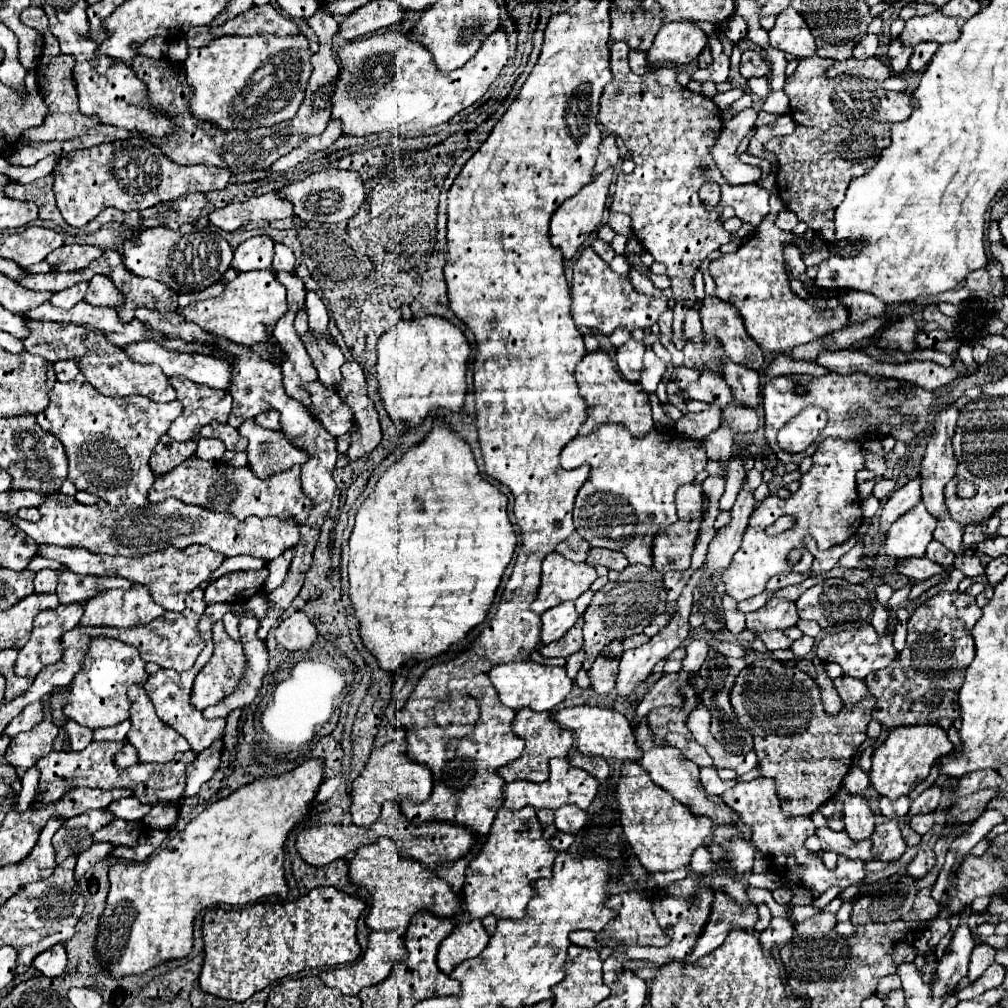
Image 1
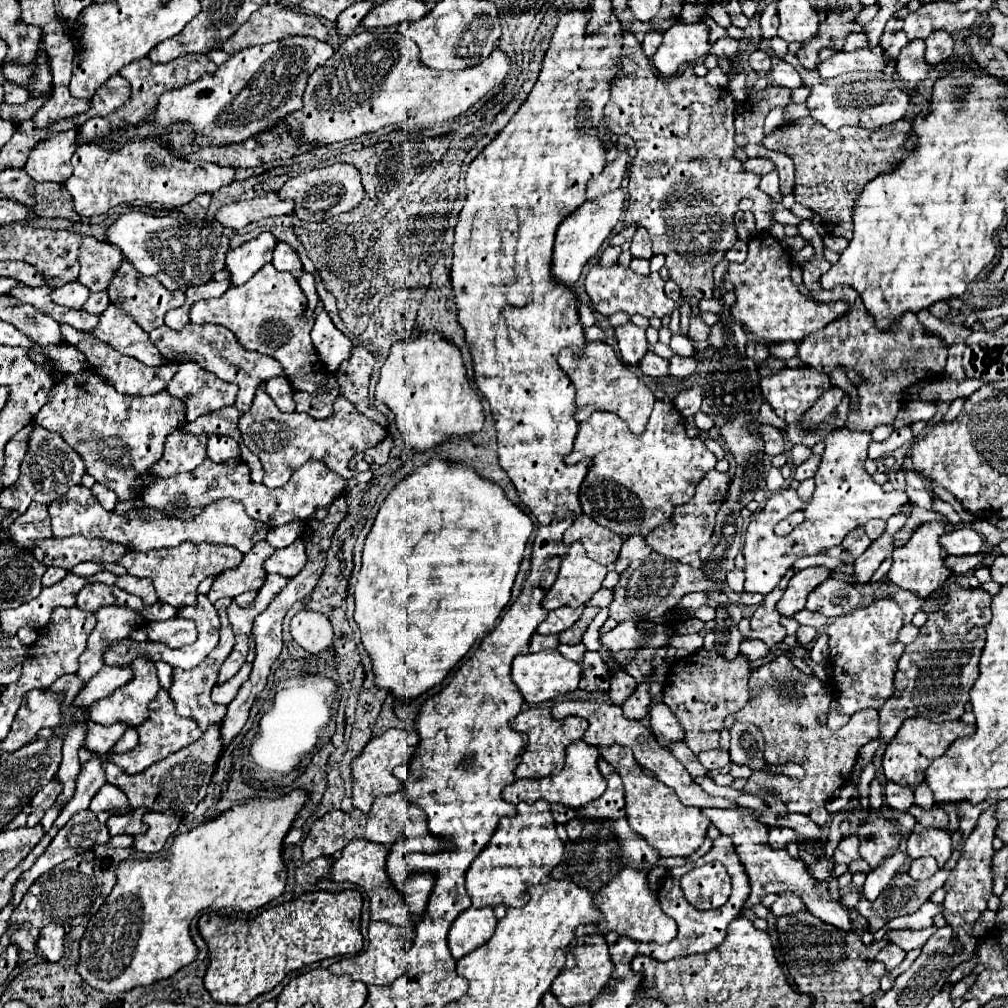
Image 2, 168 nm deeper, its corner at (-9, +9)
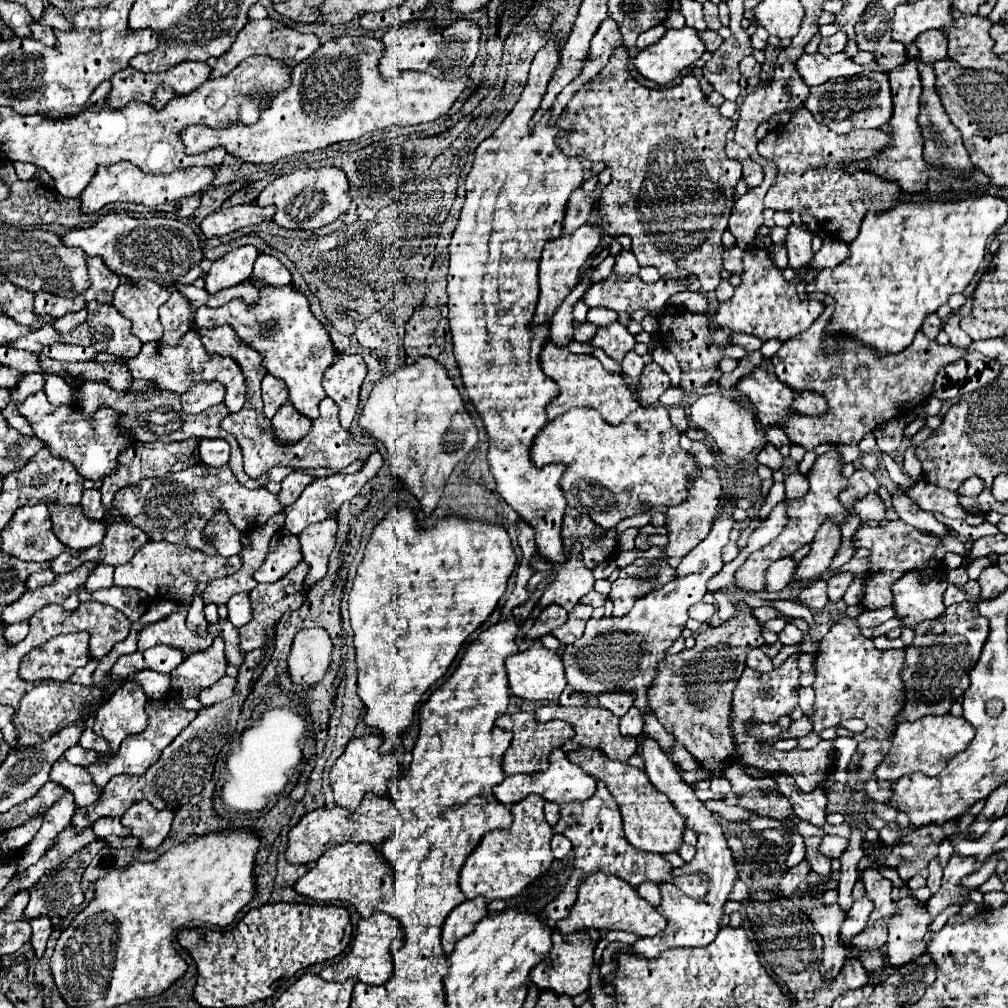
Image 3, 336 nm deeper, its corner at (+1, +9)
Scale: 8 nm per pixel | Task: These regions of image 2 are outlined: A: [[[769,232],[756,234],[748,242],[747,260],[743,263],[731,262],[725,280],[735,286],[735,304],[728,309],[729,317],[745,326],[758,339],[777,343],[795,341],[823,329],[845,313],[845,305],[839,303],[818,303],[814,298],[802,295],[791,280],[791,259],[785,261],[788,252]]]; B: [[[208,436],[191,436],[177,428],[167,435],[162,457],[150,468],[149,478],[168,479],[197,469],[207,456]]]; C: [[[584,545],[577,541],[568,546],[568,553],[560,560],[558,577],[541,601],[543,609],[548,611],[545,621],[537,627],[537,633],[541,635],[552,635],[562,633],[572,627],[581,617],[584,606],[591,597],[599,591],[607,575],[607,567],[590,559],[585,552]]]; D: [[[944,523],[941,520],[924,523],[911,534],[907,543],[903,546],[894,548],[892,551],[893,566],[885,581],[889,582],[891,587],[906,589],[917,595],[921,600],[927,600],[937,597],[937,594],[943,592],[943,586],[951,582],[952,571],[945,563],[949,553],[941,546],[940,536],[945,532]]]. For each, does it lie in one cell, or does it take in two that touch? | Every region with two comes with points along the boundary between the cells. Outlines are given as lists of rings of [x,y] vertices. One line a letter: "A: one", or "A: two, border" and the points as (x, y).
A: one
B: one
C: two, border (583, 606), (573, 608), (564, 605), (548, 612)
D: one

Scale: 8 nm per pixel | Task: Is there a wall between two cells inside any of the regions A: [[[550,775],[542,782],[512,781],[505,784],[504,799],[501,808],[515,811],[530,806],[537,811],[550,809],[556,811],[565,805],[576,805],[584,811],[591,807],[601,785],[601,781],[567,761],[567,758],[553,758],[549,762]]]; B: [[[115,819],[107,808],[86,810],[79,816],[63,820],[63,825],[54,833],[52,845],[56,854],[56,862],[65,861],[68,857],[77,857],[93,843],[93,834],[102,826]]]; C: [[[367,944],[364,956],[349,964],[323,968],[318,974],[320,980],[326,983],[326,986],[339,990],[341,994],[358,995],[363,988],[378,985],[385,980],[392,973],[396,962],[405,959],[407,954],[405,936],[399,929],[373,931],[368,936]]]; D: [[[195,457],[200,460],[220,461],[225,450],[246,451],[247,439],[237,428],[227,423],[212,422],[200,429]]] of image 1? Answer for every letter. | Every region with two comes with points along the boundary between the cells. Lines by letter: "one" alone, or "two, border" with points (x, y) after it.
A: one
B: one
C: one
D: two, border (199, 437), (216, 438), (226, 449)

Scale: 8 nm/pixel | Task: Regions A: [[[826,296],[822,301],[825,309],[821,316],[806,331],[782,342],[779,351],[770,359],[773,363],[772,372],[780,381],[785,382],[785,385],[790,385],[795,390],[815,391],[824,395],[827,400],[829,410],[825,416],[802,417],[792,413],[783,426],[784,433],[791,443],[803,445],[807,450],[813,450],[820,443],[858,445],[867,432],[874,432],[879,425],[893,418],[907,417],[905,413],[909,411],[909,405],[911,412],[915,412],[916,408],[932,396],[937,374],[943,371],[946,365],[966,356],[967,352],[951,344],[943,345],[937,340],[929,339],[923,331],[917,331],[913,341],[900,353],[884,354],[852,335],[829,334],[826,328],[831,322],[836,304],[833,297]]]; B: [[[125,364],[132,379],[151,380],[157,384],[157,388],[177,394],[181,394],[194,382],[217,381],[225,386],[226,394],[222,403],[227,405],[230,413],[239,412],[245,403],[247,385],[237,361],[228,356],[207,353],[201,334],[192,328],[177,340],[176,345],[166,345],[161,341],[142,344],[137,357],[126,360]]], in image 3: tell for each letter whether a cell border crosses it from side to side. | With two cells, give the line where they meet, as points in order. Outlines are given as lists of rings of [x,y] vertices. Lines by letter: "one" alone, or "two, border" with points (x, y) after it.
A: one
B: one

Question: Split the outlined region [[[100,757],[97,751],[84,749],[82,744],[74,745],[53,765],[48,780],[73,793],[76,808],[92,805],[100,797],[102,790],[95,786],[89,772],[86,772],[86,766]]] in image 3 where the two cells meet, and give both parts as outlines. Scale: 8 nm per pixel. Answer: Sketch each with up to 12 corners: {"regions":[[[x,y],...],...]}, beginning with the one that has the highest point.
{"regions":[[[82,744],[65,751],[70,765],[91,765],[100,759],[97,751],[84,749]],[[65,756],[48,780],[73,793],[76,808],[92,805],[102,793],[86,768]]]}

